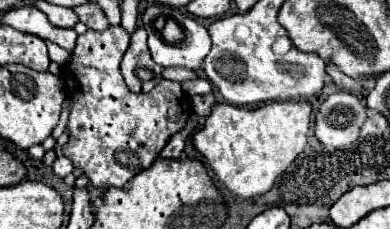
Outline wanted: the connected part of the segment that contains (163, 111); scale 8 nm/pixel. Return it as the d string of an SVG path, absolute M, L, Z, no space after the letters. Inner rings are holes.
M110 26L104 32L86 30L86 34L78 36L72 58L60 74L72 98L68 120L70 140L62 146L62 154L68 156L76 168L82 168L90 184L100 190L124 186L146 170L158 158L170 136L184 128L190 116L190 98L178 82L162 80L148 94L128 90L120 74L120 60L128 46L130 34L122 26Z

